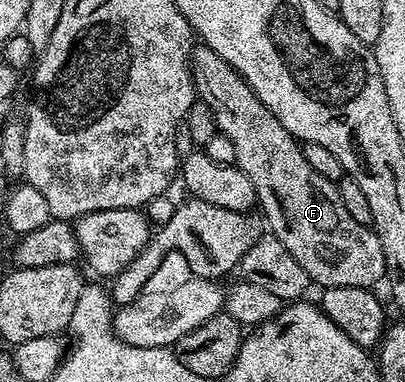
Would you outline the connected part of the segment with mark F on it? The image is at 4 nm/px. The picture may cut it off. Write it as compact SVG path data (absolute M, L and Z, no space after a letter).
M198 44L191 53L191 68L193 70L193 88L196 96L200 100L209 104L211 111L215 117L217 131L220 136L231 139L231 143L235 145L235 164L237 168L243 171L243 175L247 175L247 179L251 179L251 187L255 187L255 195L257 196L257 205L259 209L265 212L263 216L264 224L267 226L268 232L279 239L279 243L283 243L283 247L287 247L287 251L291 251L291 255L295 255L295 259L299 263L299 267L303 267L303 271L307 271L310 282L314 286L324 287L326 289L335 287L355 287L372 290L377 280L385 277L385 260L383 259L383 247L379 243L376 233L372 228L363 223L355 223L355 219L351 219L347 207L343 207L343 199L339 195L337 185L332 181L323 179L323 175L319 175L319 171L315 171L315 167L311 167L311 163L307 163L305 151L302 142L291 135L291 131L287 131L287 127L283 127L283 123L279 123L279 119L275 119L275 115L271 115L271 111L267 111L267 107L263 107L263 103L255 95L255 91L251 91L251 87L241 78L240 75L219 55L215 55L215 51L211 51L204 45Z

